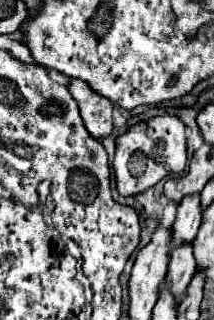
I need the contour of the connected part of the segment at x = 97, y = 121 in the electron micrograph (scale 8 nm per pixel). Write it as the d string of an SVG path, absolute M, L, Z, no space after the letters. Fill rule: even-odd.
M69 79L67 89L73 95L73 99L79 103L81 117L83 117L87 131L95 139L109 135L113 129L113 119L111 119L113 103L107 97L93 91L91 87L87 87L87 83L79 79Z

